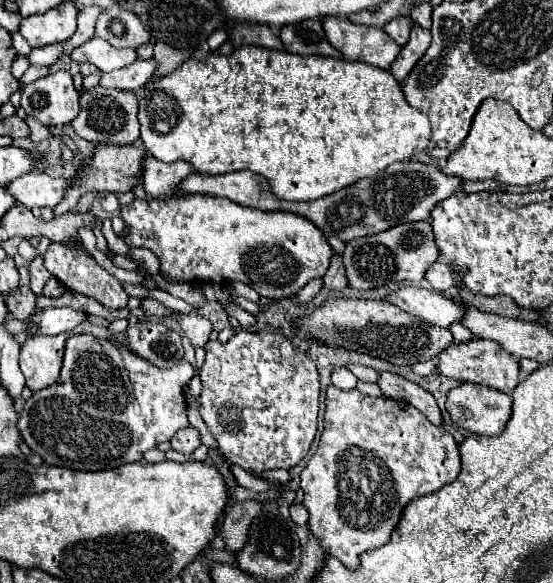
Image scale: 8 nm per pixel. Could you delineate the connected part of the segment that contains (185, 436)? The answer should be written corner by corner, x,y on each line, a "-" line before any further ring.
188,426
188,428
180,430
180,432
170,440
170,444
172,444
172,450
176,450
176,452
180,452
180,454
184,454
184,456
190,458
190,456
194,454
194,450
200,446
200,434
198,434
196,428

